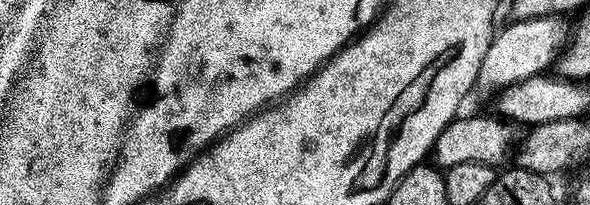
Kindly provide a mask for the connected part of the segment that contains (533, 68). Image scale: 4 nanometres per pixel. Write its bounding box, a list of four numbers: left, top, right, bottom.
[476,16,570,94]

